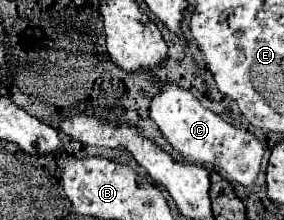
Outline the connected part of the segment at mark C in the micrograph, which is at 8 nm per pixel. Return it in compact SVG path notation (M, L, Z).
M168 82L162 92L158 92L148 106L150 118L160 128L164 138L178 150L188 162L208 166L208 170L216 170L230 182L238 182L242 186L250 186L260 170L264 148L254 134L244 128L236 128L224 122L210 108L202 106L200 100L190 92L180 88L174 82Z

